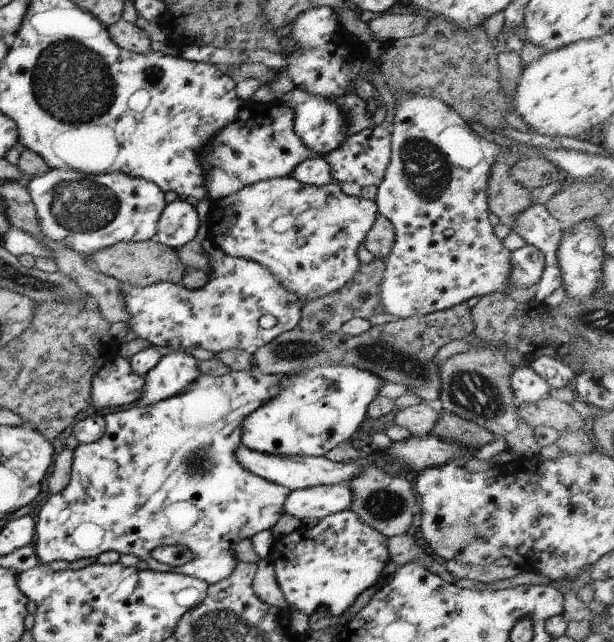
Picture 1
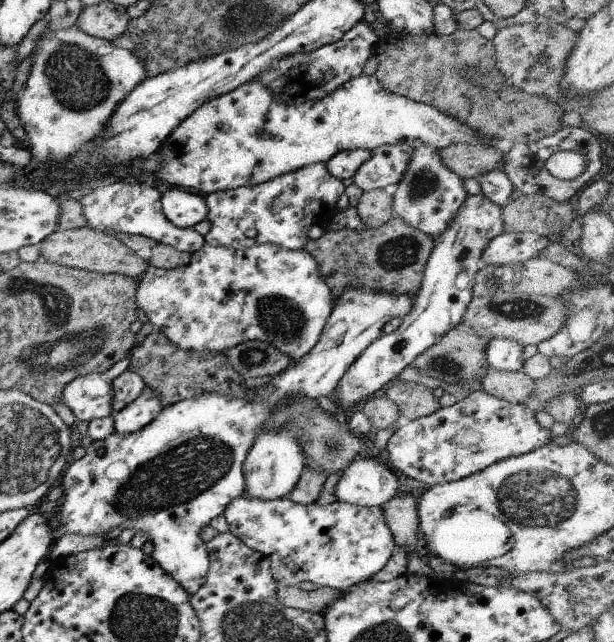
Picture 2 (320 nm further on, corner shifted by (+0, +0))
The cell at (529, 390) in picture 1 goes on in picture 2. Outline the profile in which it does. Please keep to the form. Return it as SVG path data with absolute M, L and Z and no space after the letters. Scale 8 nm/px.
M493 337L485 345L486 364L491 370L519 371L525 360L522 346L511 339Z

